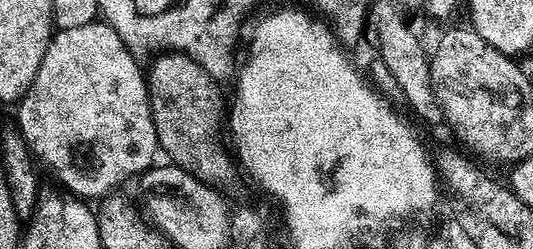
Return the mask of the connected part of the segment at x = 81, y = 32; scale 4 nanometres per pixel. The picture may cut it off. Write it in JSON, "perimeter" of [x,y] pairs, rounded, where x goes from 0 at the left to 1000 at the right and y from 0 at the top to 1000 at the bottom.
{"perimeter":[[[191,76],[159,92],[159,108],[129,108],[128,116],[98,129],[92,189],[84,189],[84,237],[77,237],[77,269],[69,269],[69,317],[62,317],[54,365],[32,414],[32,438],[36,438],[32,510],[39,526],[47,574],[58,594],[60,618],[79,659],[83,647],[103,691],[103,711],[111,723],[105,731],[116,755],[129,775],[141,779],[150,799],[173,799],[171,791],[191,799],[203,787],[210,767],[221,763],[216,755],[229,727],[242,723],[246,707],[251,715],[255,703],[266,703],[285,675],[287,651],[293,643],[293,635],[289,639],[291,614],[295,631],[300,610],[295,526],[287,510],[287,478],[283,474],[280,382],[276,378],[276,313],[270,281],[265,273],[263,249],[255,245],[253,225],[235,189],[235,173],[227,173],[227,141],[220,141],[220,124],[212,124],[212,108]]]}

